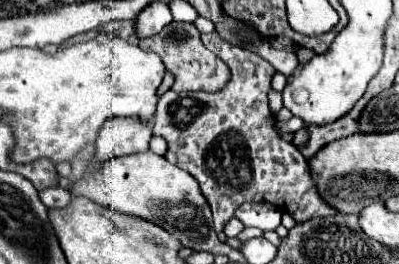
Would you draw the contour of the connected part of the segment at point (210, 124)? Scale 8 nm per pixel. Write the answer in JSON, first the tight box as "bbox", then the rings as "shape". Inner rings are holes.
{"bbox":[154,31,340,233],"shape":[[[216,31],[212,33],[202,33],[202,43],[206,49],[216,53],[230,69],[232,69],[232,79],[228,85],[218,91],[218,93],[174,93],[166,91],[156,105],[154,113],[154,135],[160,135],[168,143],[166,159],[188,171],[200,185],[208,205],[212,207],[214,215],[214,231],[220,233],[228,219],[234,215],[234,211],[244,203],[244,201],[268,201],[276,207],[280,207],[284,213],[290,213],[292,217],[298,217],[296,223],[310,221],[314,217],[328,217],[328,215],[338,215],[340,211],[332,209],[320,195],[318,189],[312,181],[310,175],[310,165],[304,159],[304,155],[292,145],[282,141],[278,131],[274,129],[274,115],[270,113],[268,107],[268,91],[270,91],[270,81],[276,73],[276,69],[258,57],[252,51],[240,49],[228,41],[224,41]]]}

